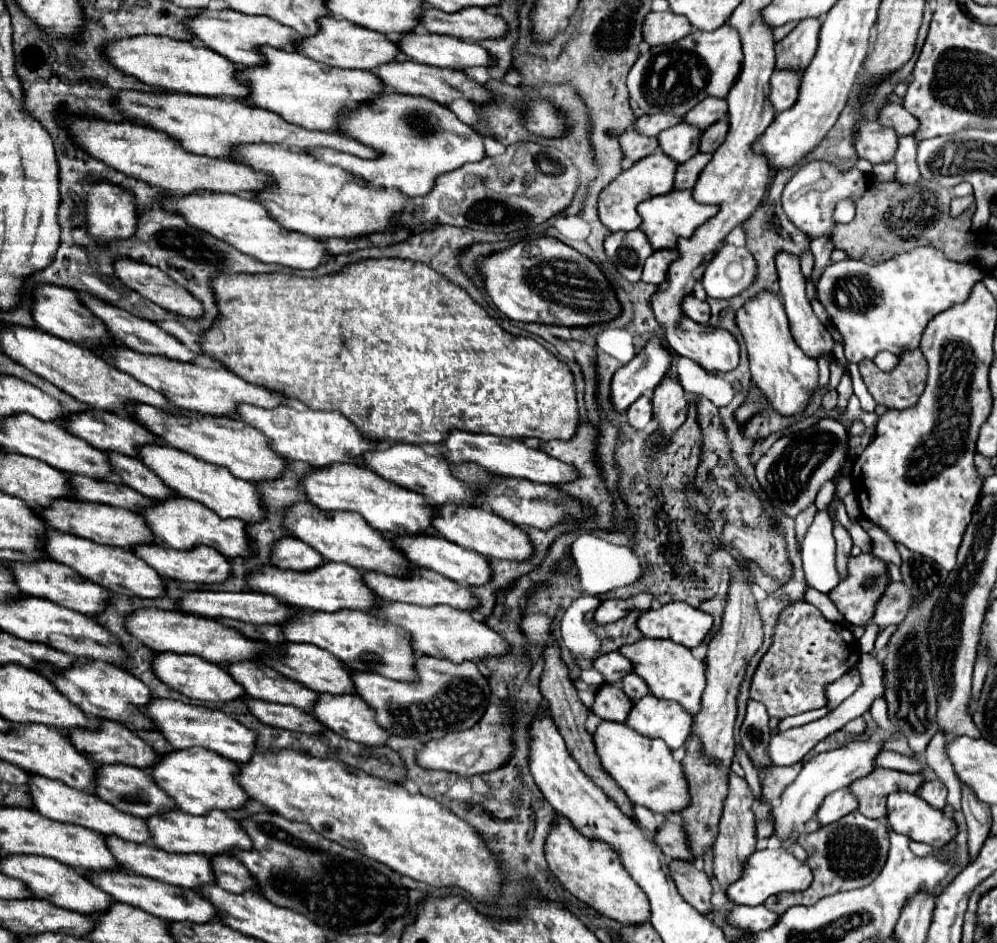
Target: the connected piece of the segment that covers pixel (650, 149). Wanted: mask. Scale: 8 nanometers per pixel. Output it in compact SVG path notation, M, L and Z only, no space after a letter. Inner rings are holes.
M631 128L621 136L621 148L623 148L623 154L627 160L637 162L637 160L653 154L659 148L659 140L639 134L637 130Z

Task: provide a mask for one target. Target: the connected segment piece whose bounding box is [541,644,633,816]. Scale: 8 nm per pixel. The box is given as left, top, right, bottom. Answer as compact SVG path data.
M549 644L545 648L545 670L543 670L543 676L541 676L541 694L543 698L549 702L549 708L551 708L551 716L553 716L553 722L559 730L559 734L563 736L565 744L567 744L567 750L569 754L575 758L575 762L579 764L579 768L599 786L603 788L603 792L607 792L609 798L613 798L617 802L617 806L621 806L623 812L627 812L629 816L633 814L631 808L631 800L627 798L627 794L615 784L611 782L609 774L605 774L605 770L601 768L601 762L599 762L599 756L595 752L595 744L591 740L591 736L585 732L585 720L589 716L589 710L581 704L579 696L577 696L577 688L573 686L571 678L569 678L569 672L567 672L567 666L563 664L561 656L559 656L559 646L557 644Z

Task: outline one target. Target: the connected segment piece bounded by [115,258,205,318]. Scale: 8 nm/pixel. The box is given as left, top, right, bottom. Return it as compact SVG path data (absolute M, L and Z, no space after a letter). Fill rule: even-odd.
M127 258L127 260L115 262L115 272L127 288L139 292L143 298L151 300L153 304L173 314L179 314L185 318L201 318L205 312L203 304L195 296L191 296L183 286L167 278L167 274L163 274L155 266L131 262Z

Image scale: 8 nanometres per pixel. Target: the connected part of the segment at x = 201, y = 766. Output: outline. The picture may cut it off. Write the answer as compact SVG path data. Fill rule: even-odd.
M177 750L161 756L161 762L149 770L153 774L159 788L167 790L175 802L179 802L179 810L205 816L211 810L239 810L247 804L249 796L243 786L237 782L239 764L233 760L215 754L211 750Z

